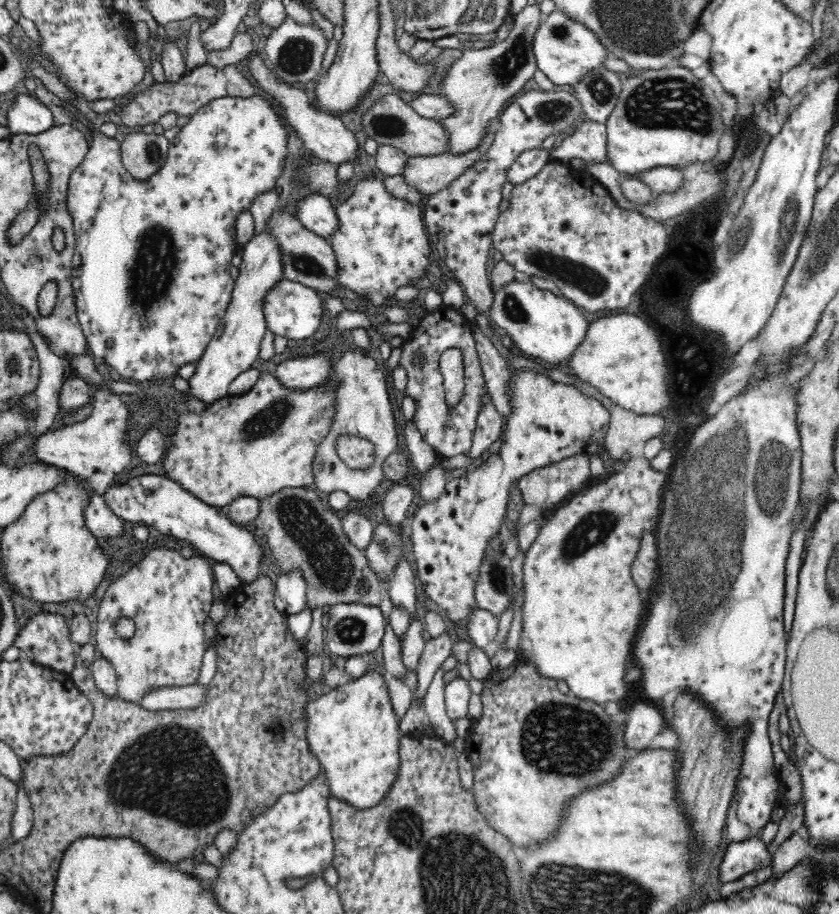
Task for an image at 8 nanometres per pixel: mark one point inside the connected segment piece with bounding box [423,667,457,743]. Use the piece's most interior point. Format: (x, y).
(436, 715)

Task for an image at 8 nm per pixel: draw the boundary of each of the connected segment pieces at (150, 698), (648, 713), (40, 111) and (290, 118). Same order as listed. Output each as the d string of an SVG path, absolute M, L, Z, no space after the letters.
M189 685L172 688L156 688L139 700L142 708L148 711L177 710L196 708L207 699L208 685Z
M635 704L629 709L630 716L624 722L624 742L628 748L638 751L650 748L650 741L669 724L669 714L654 706Z
M19 93L7 111L8 128L12 135L35 135L54 126L52 113L47 105L33 94Z
M257 51L249 54L247 64L248 72L252 74L252 78L258 82L260 88L266 94L272 96L280 112L283 110L285 122L294 128L294 132L302 140L304 148L312 150L312 153L322 159L322 161L336 163L338 166L346 162L346 160L356 160L356 156L358 156L358 144L361 138L356 139L356 135L338 117L318 111L316 105L310 103L304 89L300 89L299 86L286 85L283 79L278 77L274 71L270 71L270 68L264 64L264 60Z

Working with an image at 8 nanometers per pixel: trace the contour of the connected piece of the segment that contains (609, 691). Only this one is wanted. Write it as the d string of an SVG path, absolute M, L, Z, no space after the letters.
M645 456L632 457L629 463L621 463L616 472L600 481L587 485L586 488L558 507L552 519L542 526L541 532L525 553L522 566L524 588L522 633L519 644L520 654L524 654L524 657L521 662L534 665L538 669L540 677L553 679L554 681L563 680L570 688L569 694L575 695L582 700L594 700L596 704L604 704L605 702L622 700L630 692L630 684L624 682L624 674L626 674L626 666L628 666L630 656L632 656L634 634L636 634L636 630L638 630L638 626L640 626L640 622L642 622L642 618L646 614L640 590L636 588L636 584L634 584L634 580L630 576L630 564L634 562L634 556L638 552L642 530L650 530L652 532L656 528L656 522L658 522L658 516L661 513L661 500L664 497L663 488L667 483L670 471L671 467L666 472L652 469L650 460Z

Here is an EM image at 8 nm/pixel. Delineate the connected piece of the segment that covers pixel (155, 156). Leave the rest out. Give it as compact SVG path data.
M123 131L120 136L121 161L133 178L147 181L168 158L171 141L164 135L146 134L142 131L131 133Z

